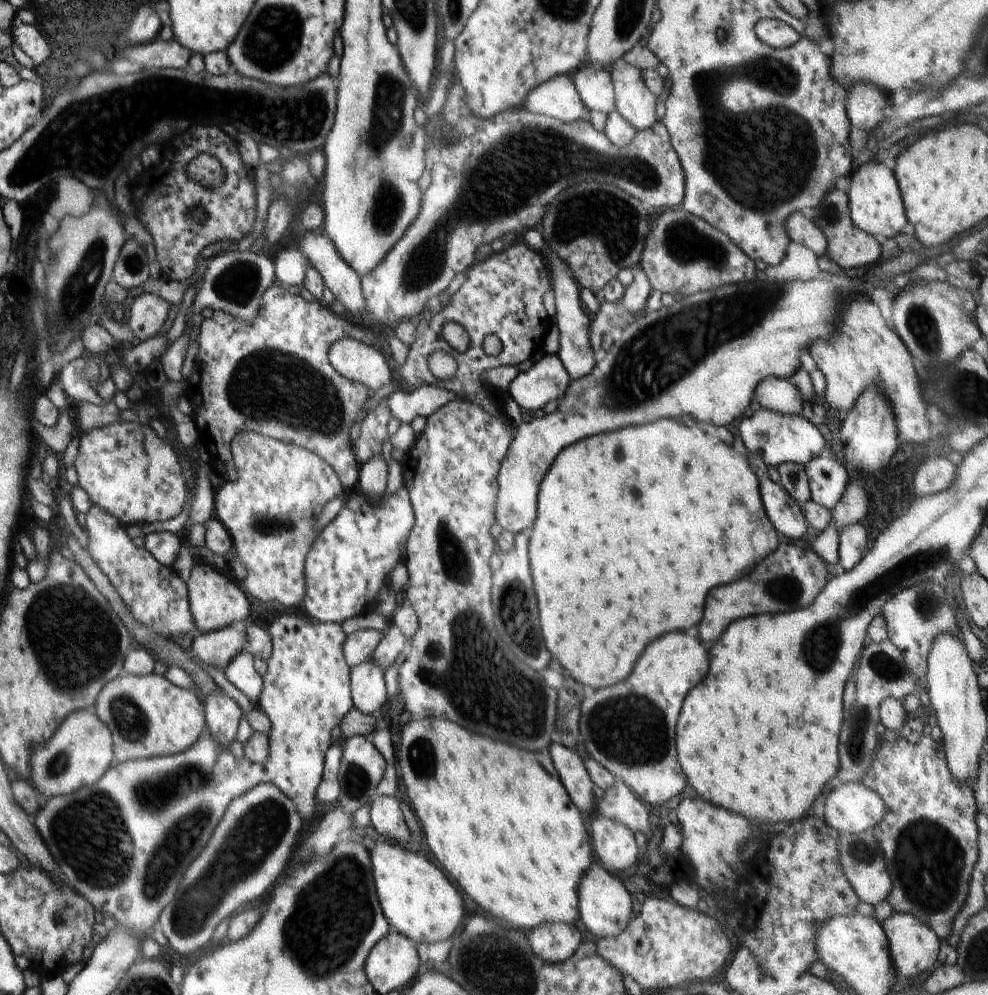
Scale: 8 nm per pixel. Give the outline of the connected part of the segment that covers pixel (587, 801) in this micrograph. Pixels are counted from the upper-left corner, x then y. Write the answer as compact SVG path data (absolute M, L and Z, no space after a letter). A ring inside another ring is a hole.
M560 744L550 746L550 756L552 756L552 762L554 762L572 802L578 806L580 812L592 814L595 800L594 784L592 784L588 772L584 770L582 760L572 750L568 750Z

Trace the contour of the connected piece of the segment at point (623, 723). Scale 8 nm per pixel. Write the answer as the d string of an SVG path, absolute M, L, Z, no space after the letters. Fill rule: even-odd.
M670 632L670 634L664 634L662 640L658 638L656 642L652 642L648 650L644 650L644 656L636 662L636 668L632 670L634 674L628 680L618 682L606 690L604 688L596 690L592 696L586 696L586 700L582 702L580 742L584 742L587 752L590 752L590 756L600 766L609 770L615 779L624 782L645 804L661 806L674 796L680 795L686 788L686 778L676 762L674 726L678 722L678 714L686 694L690 692L694 684L704 680L704 676L708 674L708 668L710 668L708 652L702 646L698 636L690 636L686 632Z

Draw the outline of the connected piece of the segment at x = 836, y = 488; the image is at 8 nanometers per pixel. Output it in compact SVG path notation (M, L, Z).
M834 452L823 453L805 464L810 485L810 498L828 510L838 506L848 484L845 462L838 460Z

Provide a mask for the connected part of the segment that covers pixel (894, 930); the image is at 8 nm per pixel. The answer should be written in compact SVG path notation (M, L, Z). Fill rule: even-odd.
M896 912L889 918L886 918L882 923L882 928L886 933L890 960L892 960L892 966L894 966L894 972L896 976L900 978L908 978L921 974L922 972L928 974L934 970L934 964L936 964L936 958L940 951L941 939L937 934L934 934L924 922L920 922L916 916L912 914L902 914L902 912Z

